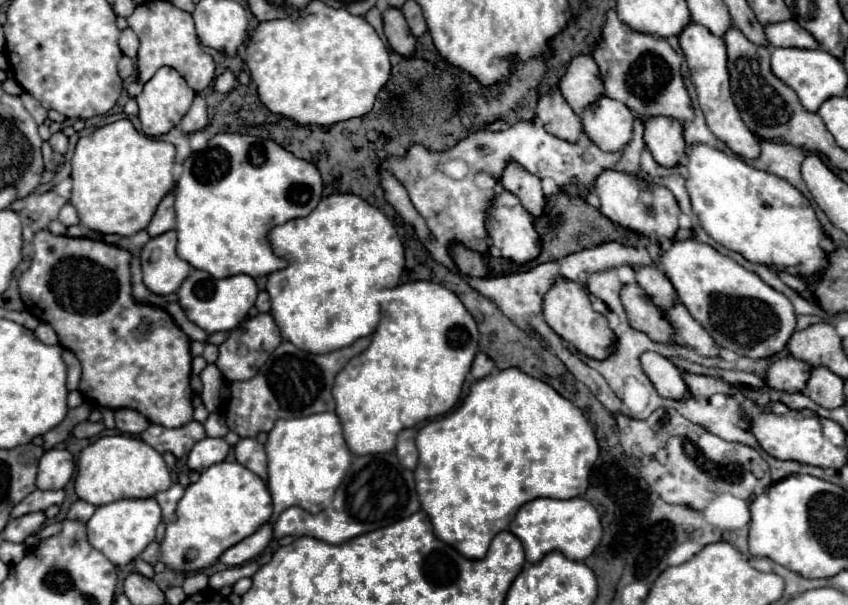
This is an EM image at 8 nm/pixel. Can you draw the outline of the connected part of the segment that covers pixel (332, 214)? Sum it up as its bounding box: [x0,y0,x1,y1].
[266,195,404,353]

